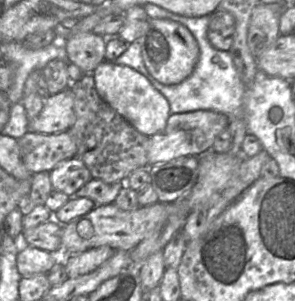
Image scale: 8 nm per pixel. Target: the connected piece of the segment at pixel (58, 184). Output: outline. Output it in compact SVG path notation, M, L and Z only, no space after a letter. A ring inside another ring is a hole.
M71 158L56 166L50 172L50 179L53 190L72 197L92 179L92 175L79 158Z

